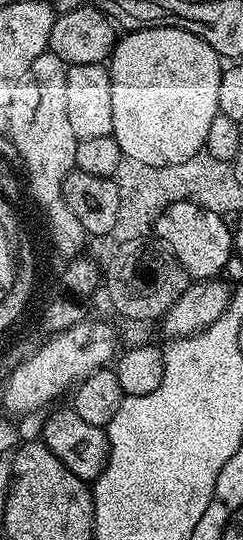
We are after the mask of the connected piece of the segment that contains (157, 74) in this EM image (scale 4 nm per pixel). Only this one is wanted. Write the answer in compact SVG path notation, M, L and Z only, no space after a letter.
M147 27L141 31L128 31L125 36L125 39L124 36L117 38L116 48L112 50L110 62L107 64L110 73L110 101L114 101L114 125L111 134L118 141L124 157L133 158L144 165L166 166L176 165L178 162L186 161L195 154L203 152L206 133L210 129L210 121L214 121L214 117L220 114L218 81L222 70L221 56L217 55L214 49L210 49L210 45L206 45L206 41L202 41L202 37L194 37L194 33L186 33L186 29Z

